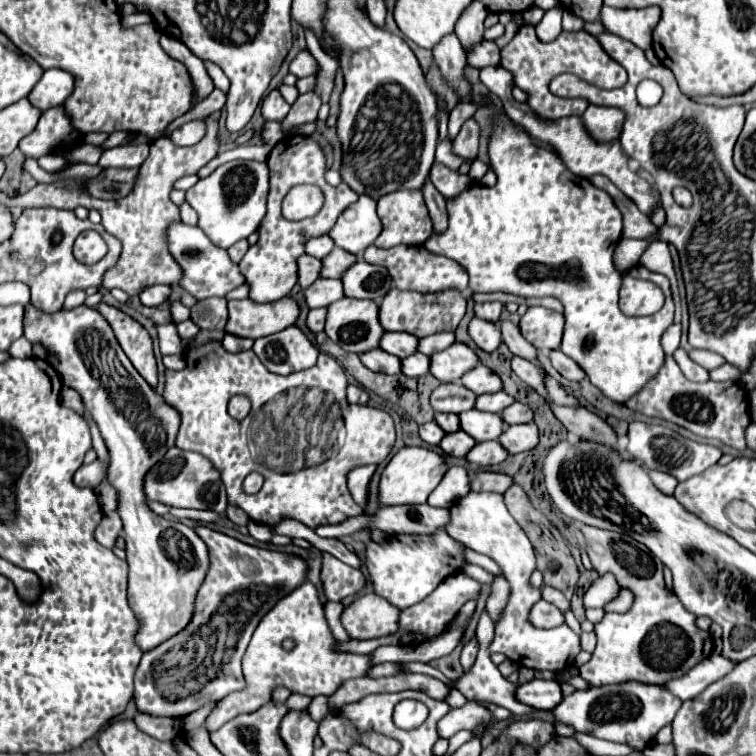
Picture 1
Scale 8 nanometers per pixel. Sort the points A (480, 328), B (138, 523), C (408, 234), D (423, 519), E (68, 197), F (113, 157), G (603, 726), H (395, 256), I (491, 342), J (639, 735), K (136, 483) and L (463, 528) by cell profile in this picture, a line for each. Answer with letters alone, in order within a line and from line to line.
A I
B K
C
D
E
F
G J
H
L

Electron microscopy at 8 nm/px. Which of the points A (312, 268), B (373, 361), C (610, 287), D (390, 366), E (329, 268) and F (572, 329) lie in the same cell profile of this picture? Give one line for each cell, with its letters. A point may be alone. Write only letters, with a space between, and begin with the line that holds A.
A
B D
C F
E

